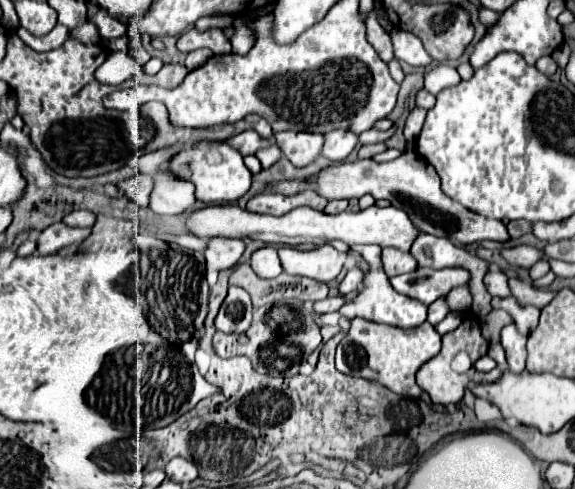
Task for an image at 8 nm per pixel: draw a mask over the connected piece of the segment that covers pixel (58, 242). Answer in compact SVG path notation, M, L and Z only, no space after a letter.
M64 222L52 224L46 230L40 232L38 236L38 254L48 256L56 254L60 248L70 246L70 244L80 244L86 240L86 228L70 228Z

